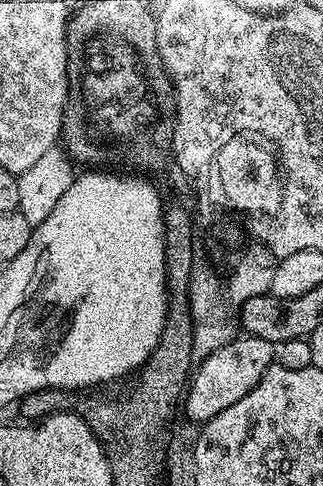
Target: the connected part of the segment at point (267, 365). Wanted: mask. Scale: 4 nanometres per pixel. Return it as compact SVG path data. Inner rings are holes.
M247 333L241 336L241 339L240 336L233 337L226 345L214 349L199 360L198 366L191 372L190 382L182 399L182 411L184 409L190 418L207 421L222 413L222 409L230 409L234 401L242 401L242 397L246 397L246 393L250 393L250 389L254 389L258 381L262 381L264 374L274 366L276 344Z

